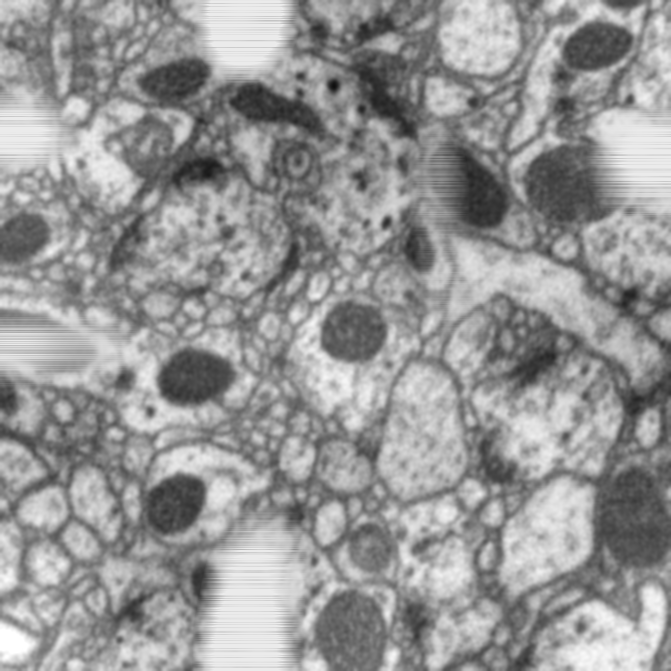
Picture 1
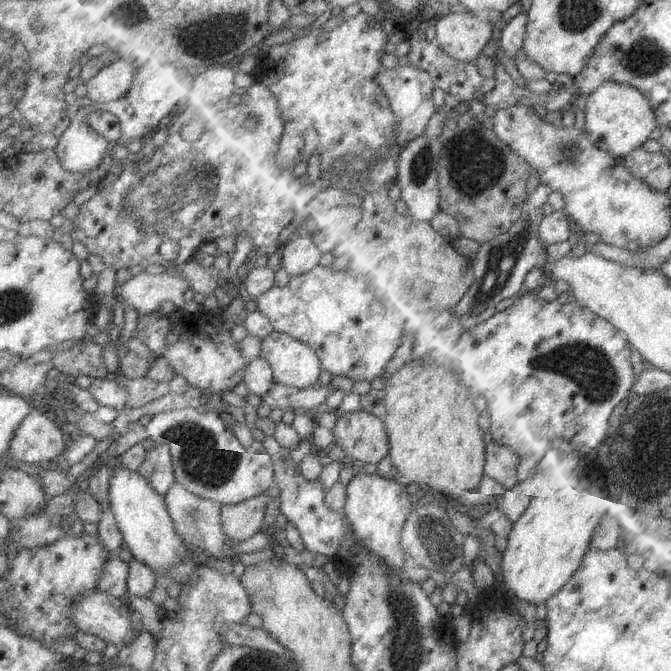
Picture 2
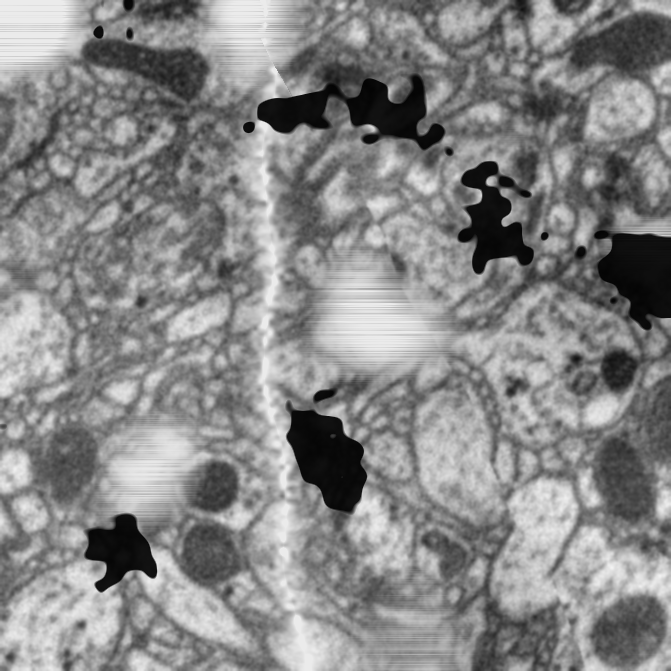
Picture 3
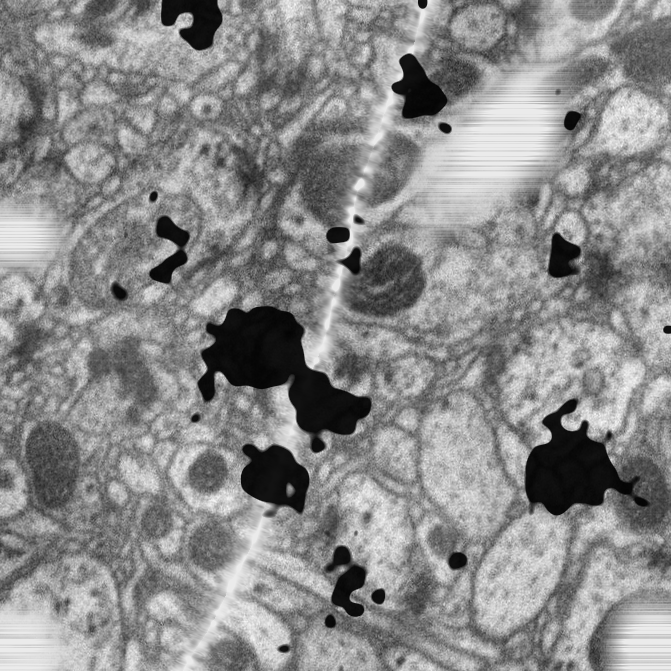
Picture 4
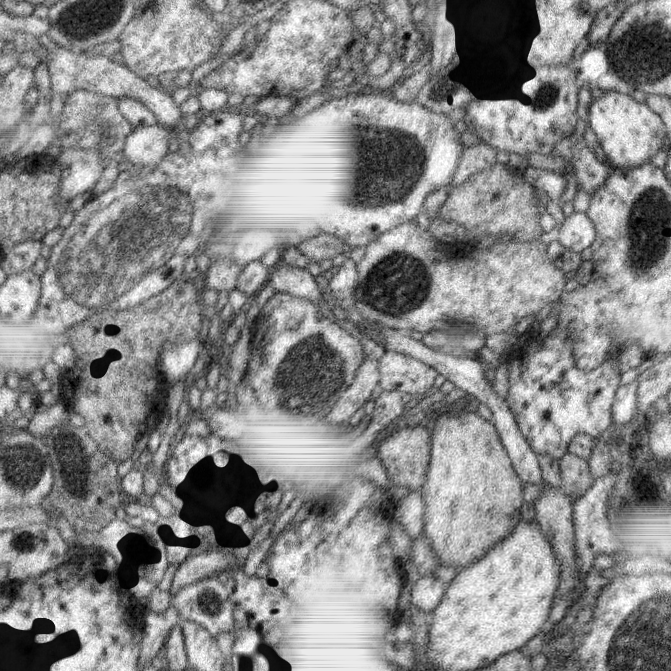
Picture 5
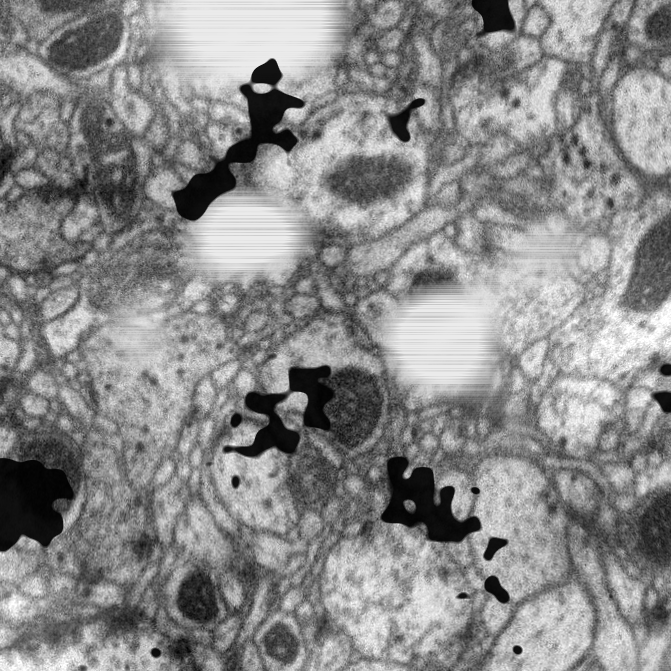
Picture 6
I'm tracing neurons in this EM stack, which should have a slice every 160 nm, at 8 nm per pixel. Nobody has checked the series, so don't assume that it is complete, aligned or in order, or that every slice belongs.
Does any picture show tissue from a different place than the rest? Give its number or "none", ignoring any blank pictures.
none

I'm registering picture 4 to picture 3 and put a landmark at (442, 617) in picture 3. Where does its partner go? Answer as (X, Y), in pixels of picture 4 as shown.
(439, 605)

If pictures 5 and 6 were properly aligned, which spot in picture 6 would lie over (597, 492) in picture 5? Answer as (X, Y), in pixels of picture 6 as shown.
(629, 498)

